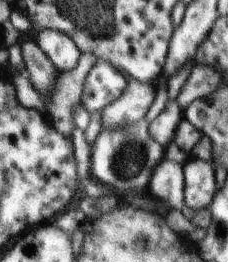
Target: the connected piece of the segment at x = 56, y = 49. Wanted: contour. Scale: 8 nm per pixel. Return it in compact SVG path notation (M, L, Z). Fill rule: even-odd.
M55 29L40 30L36 43L60 72L72 71L77 66L80 48L64 32Z

